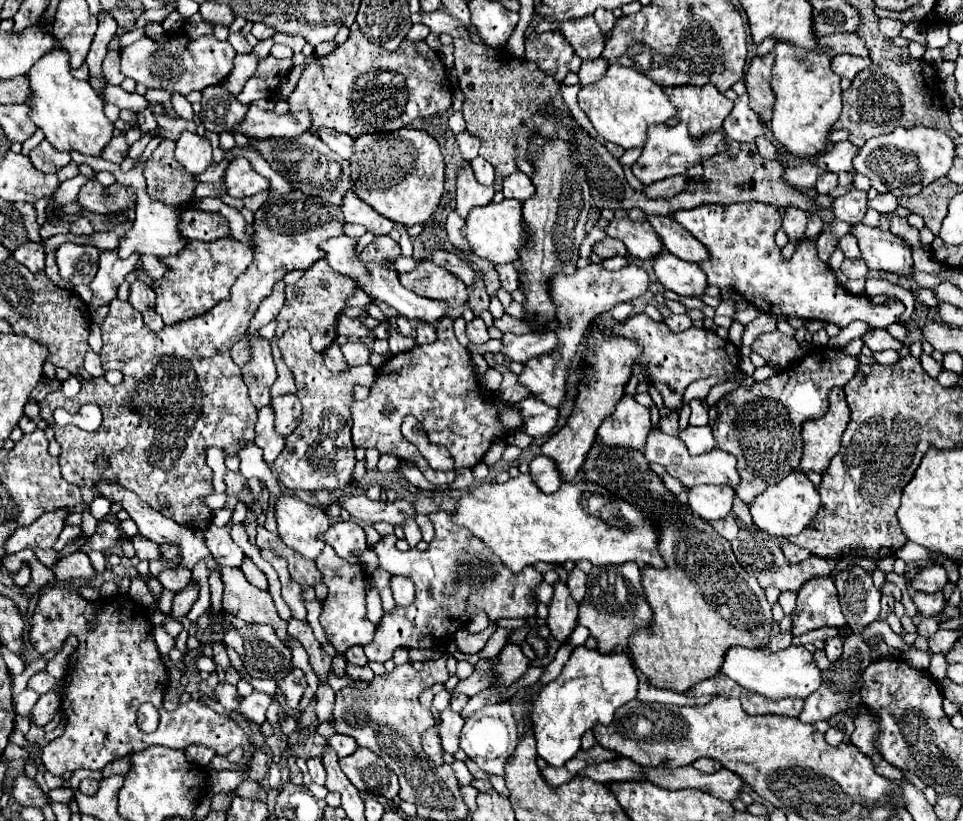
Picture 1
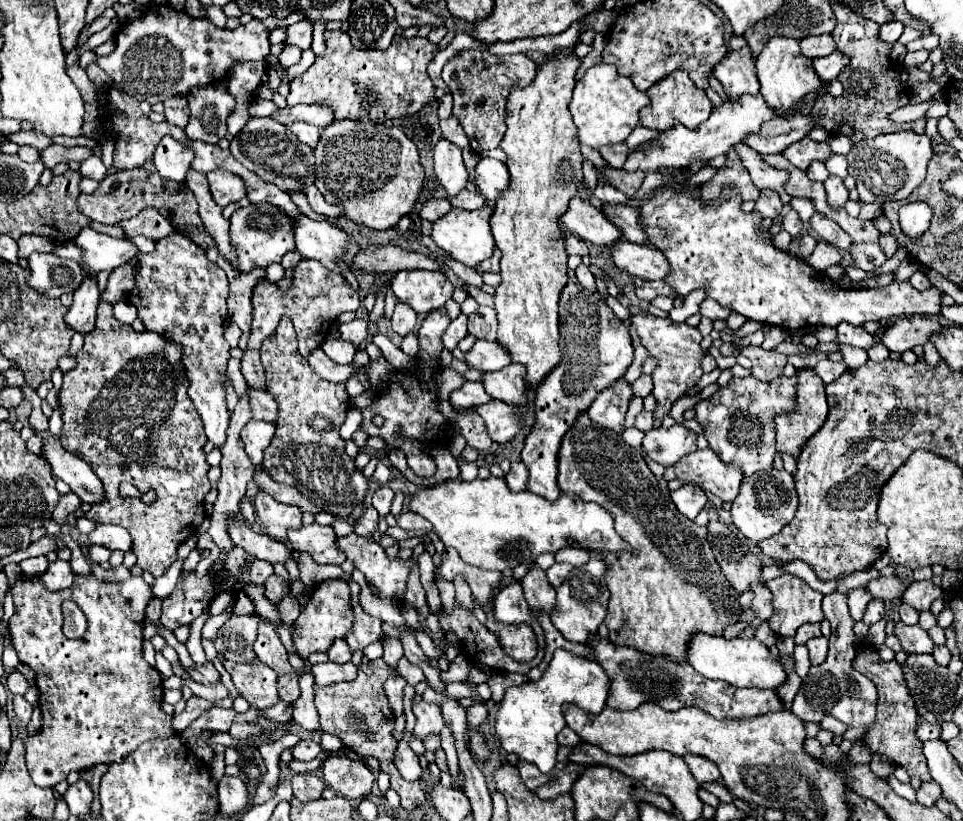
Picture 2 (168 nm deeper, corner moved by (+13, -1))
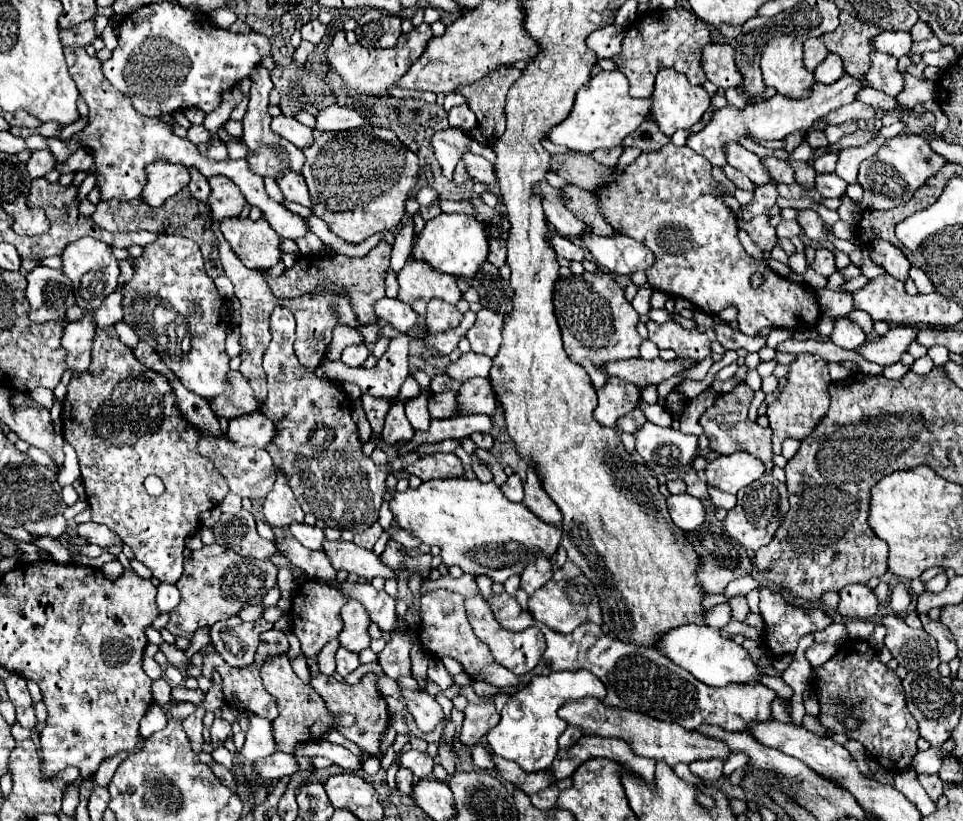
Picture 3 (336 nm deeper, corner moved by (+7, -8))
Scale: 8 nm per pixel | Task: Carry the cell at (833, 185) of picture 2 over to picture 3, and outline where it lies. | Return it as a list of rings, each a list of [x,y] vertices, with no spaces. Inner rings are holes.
[[[817,173],[815,177],[815,189],[823,197],[841,197],[845,193],[845,187],[847,183],[835,173]]]

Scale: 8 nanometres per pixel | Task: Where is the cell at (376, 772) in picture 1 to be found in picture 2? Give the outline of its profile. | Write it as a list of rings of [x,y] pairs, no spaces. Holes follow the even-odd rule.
[[[327,756],[323,762],[323,778],[337,794],[363,800],[371,794],[375,776],[361,760],[345,756]]]

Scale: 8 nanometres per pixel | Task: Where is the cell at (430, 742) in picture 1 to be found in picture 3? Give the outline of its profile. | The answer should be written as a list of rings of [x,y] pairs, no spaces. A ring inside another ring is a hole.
[[[405,767],[399,769],[397,777],[395,777],[395,783],[397,783],[397,791],[403,793],[403,795],[411,795],[411,785],[413,785],[413,773]]]

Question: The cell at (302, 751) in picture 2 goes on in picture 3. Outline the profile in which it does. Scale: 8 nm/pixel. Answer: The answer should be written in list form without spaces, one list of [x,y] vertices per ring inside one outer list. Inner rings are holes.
[[[273,753],[265,759],[259,759],[253,763],[253,771],[257,777],[265,781],[275,781],[285,775],[293,775],[297,771],[297,761],[295,755],[285,755],[285,753]]]

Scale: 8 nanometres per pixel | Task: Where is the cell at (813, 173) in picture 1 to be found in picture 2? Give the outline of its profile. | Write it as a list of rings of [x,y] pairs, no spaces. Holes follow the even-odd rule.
[[[743,142],[737,144],[735,148],[739,148],[739,154],[743,156],[743,166],[749,170],[755,186],[757,186],[759,190],[765,190],[765,188],[775,190],[775,192],[781,196],[781,200],[785,202],[785,188],[783,188],[783,186],[785,186],[785,182],[789,180],[789,172],[767,166],[767,164],[761,160],[761,156],[759,156],[757,152],[753,152],[749,146],[745,146]]]

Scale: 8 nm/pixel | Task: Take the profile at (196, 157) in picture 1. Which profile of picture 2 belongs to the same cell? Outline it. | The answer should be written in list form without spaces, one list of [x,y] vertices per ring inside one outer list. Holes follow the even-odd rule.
[[[163,136],[163,140],[159,142],[155,154],[153,154],[153,162],[157,172],[163,178],[175,180],[175,182],[183,182],[187,170],[191,168],[191,160],[193,160],[193,150],[187,148],[185,144],[173,140],[171,136]]]

